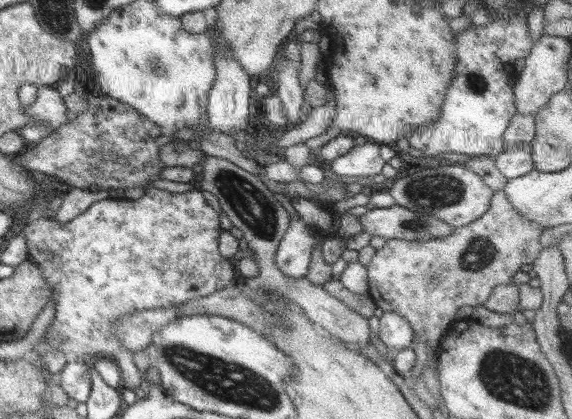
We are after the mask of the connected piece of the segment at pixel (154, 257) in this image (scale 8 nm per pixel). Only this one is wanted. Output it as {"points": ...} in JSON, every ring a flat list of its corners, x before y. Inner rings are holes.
{"points":[[147,187,144,195,137,200,126,197,107,197,107,199,101,199,101,201,93,203,87,211,83,211,81,215,77,215,75,219,71,219,69,223,59,223,59,221,49,217,39,218,25,223,23,229,16,235,23,234,25,245,27,246,27,257,42,271,45,282,53,288,50,299,55,300,55,321,53,321,53,324,47,329,47,333,45,333,43,339,41,339,41,341,44,341,42,347,38,347,36,350,40,360,45,357,45,354,51,352,52,349,62,351,62,354,72,361,81,361,83,359,91,361,95,358,112,359,119,365,121,376,123,376,121,389,133,391,134,388,142,387,142,373,135,366,133,353,129,352,126,347,123,347,116,339,114,329,112,329,112,323,114,323,117,318,121,318,121,316,125,316,125,314,133,314,135,311,159,307,167,308,198,297,211,295,217,290,229,285,234,285,239,278,237,268,228,261,228,258,221,255,219,251,219,236,221,236,221,232,223,231,219,223,220,214,211,208,211,205,205,200,201,192,202,191,193,189,187,193,173,193,172,191]]}

